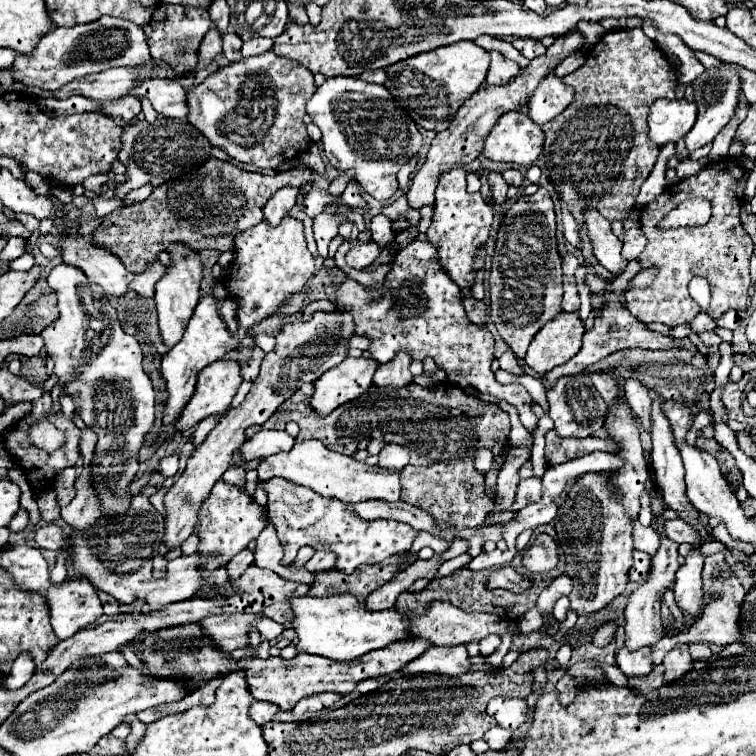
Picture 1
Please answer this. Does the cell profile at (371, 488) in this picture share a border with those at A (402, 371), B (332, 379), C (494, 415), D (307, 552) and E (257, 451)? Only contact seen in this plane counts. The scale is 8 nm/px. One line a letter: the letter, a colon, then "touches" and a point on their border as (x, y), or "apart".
A: apart
B: apart
C: touches (325, 445)
D: apart
E: touches (279, 452)

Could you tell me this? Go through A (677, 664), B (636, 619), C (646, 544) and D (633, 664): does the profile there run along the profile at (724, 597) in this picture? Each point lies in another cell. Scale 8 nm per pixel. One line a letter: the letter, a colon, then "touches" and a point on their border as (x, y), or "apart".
A: touches (671, 649)
B: touches (657, 640)
C: apart
D: touches (651, 656)

